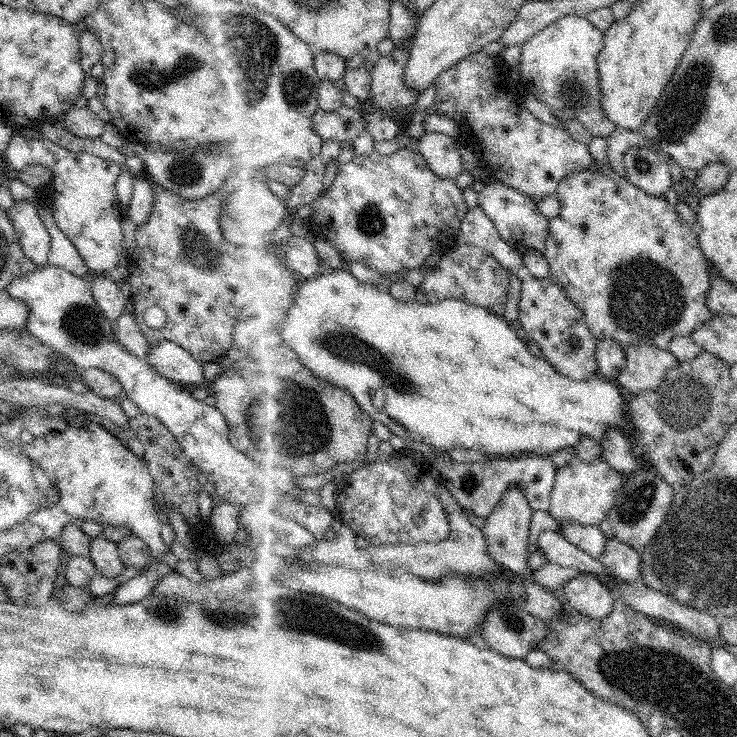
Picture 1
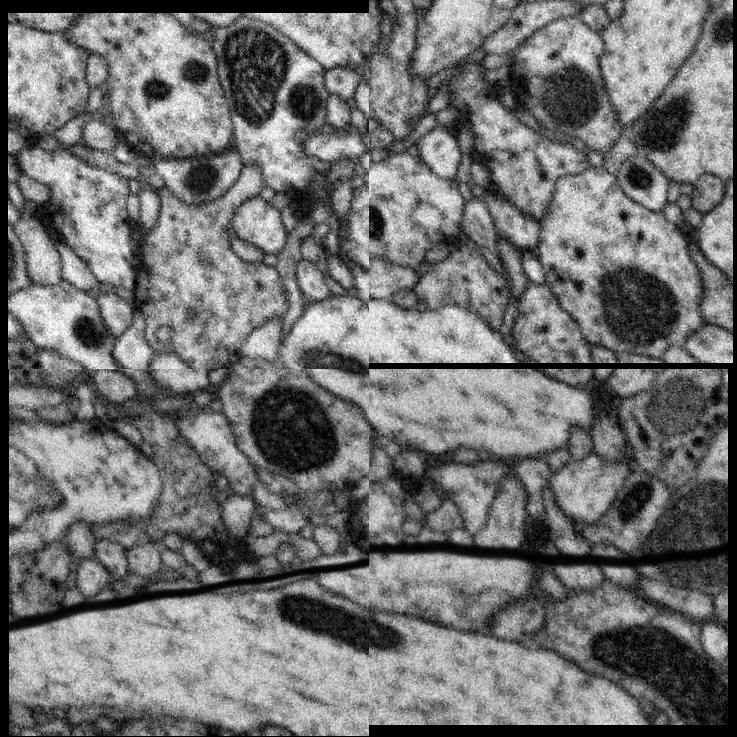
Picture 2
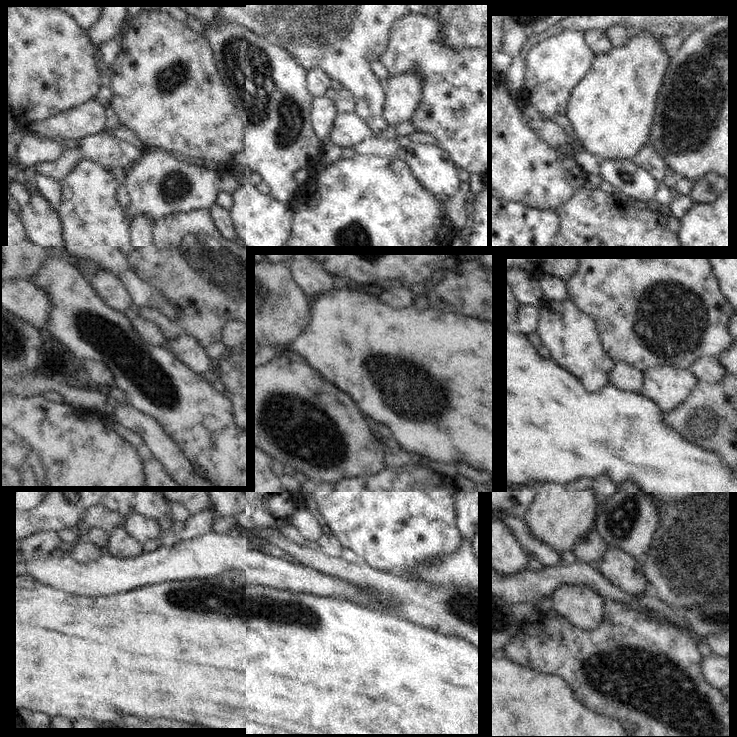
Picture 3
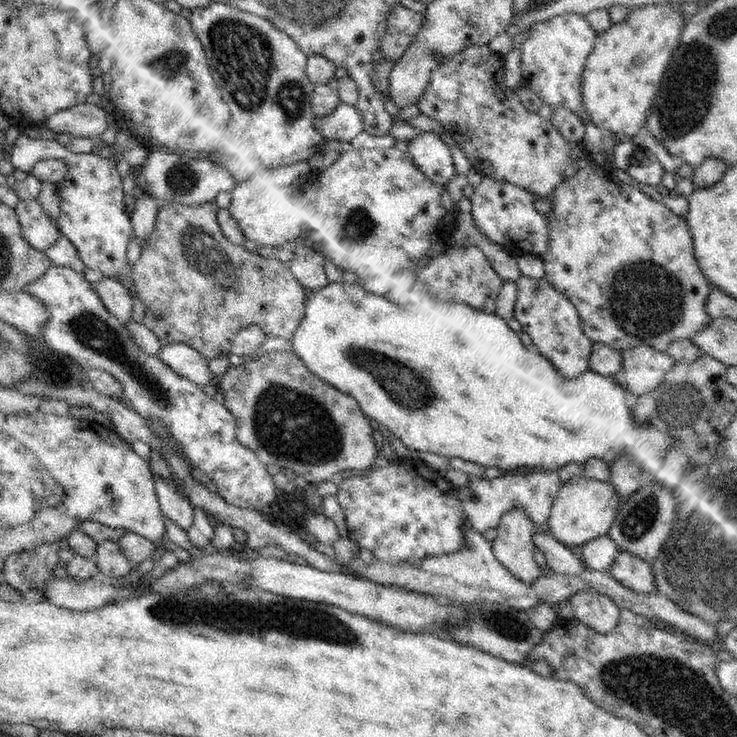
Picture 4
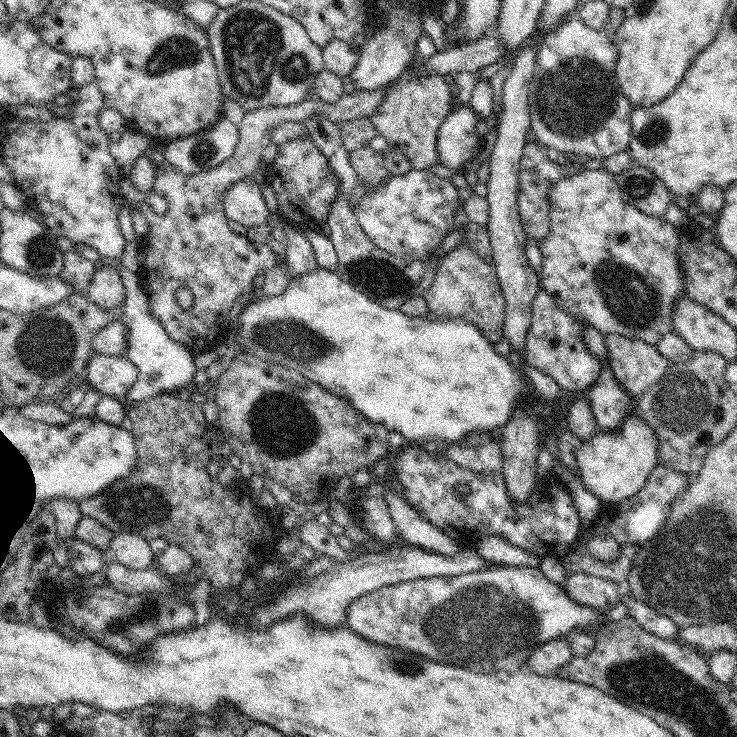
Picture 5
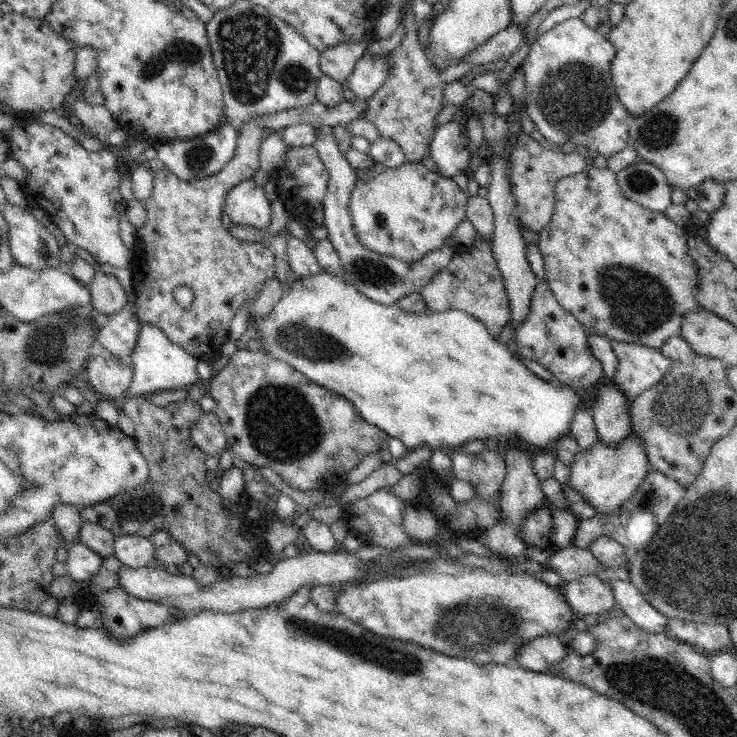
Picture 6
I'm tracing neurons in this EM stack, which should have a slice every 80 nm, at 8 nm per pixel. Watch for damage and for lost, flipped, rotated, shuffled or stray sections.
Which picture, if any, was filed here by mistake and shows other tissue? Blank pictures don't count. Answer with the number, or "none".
none

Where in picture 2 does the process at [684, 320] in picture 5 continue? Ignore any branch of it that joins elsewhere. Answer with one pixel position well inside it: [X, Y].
[712, 346]

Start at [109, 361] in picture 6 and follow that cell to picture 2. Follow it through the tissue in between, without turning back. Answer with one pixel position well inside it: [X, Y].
[113, 386]

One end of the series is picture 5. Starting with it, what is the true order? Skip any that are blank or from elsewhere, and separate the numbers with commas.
5, 6, 2, 1, 4, 3

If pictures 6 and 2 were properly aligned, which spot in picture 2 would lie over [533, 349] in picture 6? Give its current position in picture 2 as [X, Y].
[529, 352]

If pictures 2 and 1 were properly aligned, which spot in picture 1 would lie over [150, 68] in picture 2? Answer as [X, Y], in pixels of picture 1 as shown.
[142, 57]

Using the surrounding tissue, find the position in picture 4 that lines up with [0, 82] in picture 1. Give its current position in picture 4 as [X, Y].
[6, 82]

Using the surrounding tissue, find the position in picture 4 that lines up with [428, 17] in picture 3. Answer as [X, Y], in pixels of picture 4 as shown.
[427, 8]

